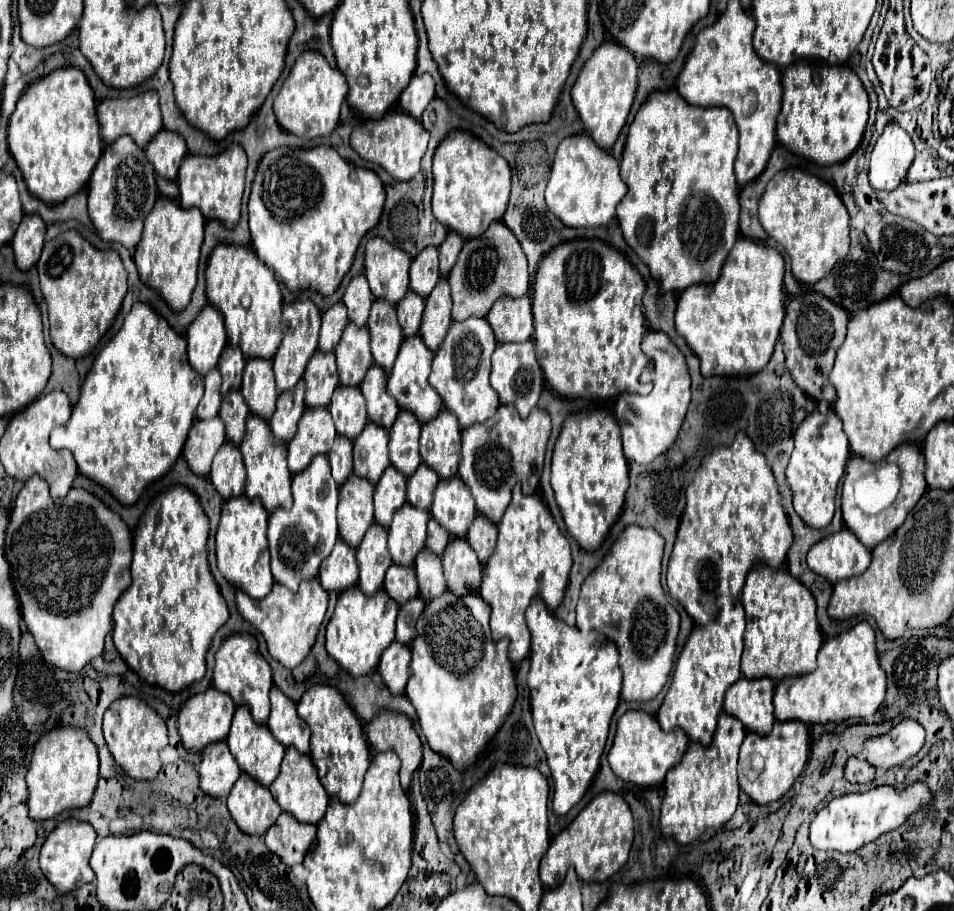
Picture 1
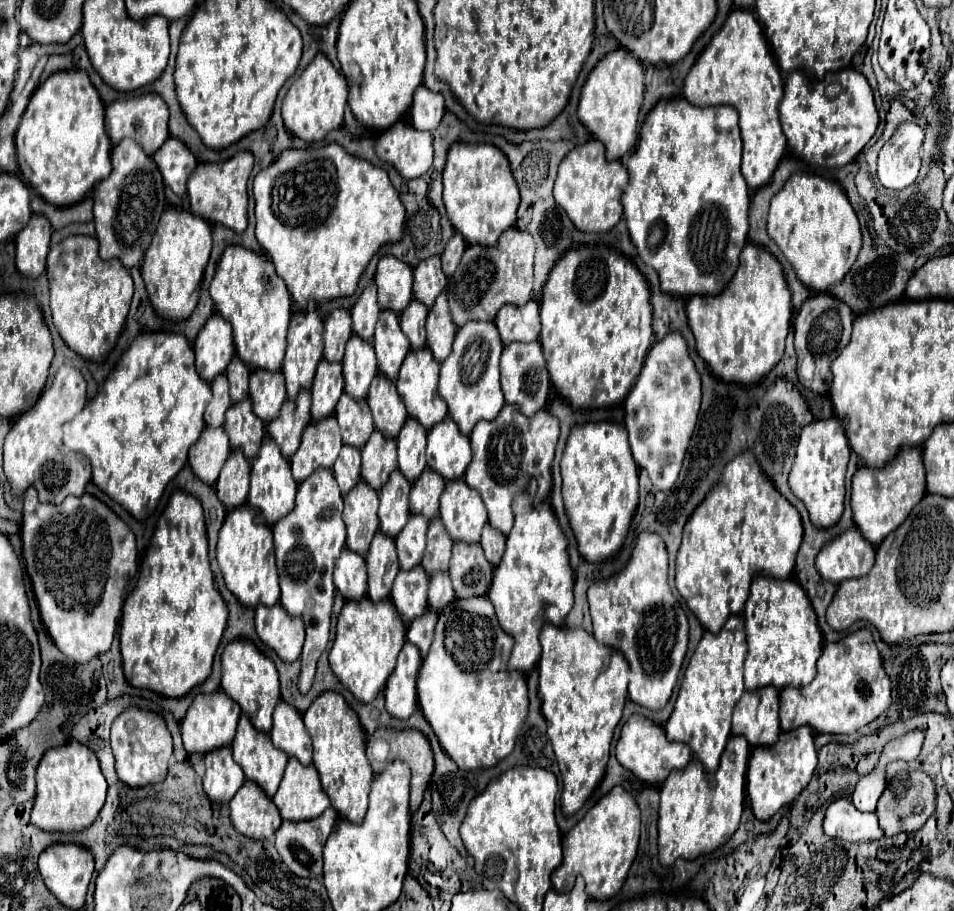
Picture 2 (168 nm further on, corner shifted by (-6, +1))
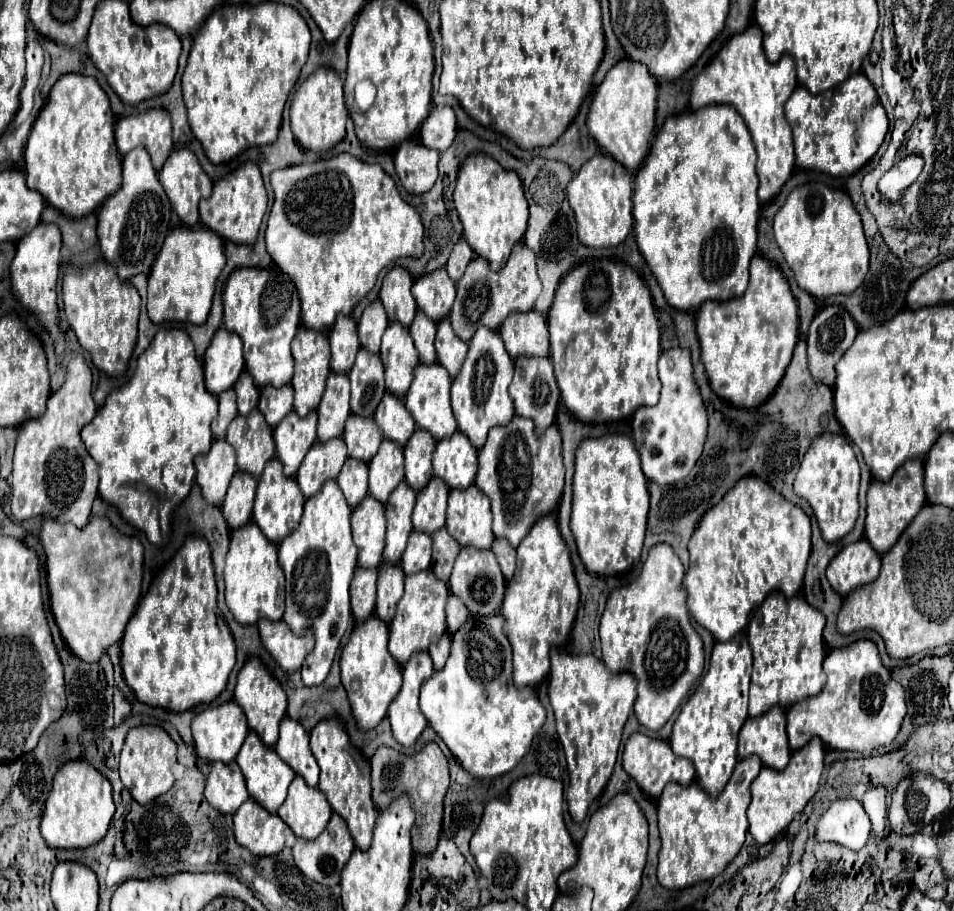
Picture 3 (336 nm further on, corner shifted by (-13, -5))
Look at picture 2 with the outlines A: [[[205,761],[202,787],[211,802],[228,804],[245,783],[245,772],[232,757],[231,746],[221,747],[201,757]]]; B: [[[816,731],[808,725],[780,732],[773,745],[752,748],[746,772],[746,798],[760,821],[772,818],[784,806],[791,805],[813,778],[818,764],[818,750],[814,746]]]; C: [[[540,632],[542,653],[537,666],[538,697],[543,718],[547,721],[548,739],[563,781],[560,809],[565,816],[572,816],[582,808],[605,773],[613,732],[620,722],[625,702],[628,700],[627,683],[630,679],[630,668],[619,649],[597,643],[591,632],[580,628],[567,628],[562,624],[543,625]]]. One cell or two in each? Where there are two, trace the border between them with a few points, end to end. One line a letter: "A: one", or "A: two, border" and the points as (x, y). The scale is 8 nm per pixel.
A: one
B: one
C: one

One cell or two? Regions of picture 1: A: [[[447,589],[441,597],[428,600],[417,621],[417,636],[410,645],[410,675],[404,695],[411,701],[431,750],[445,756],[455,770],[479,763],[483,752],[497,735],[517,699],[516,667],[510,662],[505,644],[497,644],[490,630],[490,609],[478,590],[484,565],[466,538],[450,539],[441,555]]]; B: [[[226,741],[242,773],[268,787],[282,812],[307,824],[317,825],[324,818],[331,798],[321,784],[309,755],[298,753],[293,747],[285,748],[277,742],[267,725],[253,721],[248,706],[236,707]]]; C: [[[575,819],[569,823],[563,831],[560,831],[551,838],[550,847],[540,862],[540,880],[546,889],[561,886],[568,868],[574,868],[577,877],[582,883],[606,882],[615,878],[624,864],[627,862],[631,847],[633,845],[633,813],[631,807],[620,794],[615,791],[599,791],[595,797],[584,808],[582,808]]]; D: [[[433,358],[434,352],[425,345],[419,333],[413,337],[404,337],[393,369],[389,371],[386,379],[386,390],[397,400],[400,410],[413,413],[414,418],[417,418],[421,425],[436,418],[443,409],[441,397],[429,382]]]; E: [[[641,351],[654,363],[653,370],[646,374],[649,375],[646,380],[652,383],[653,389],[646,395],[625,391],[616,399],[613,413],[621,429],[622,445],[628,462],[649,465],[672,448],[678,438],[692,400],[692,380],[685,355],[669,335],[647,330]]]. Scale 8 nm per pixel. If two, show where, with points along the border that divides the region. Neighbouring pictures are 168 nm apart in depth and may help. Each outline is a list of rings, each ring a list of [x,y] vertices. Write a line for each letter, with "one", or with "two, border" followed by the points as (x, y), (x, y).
A: two, border (448, 591), (450, 590), (460, 596), (469, 593), (477, 594)
B: two, border (286, 748), (279, 771), (267, 786)
C: one
D: one
E: one

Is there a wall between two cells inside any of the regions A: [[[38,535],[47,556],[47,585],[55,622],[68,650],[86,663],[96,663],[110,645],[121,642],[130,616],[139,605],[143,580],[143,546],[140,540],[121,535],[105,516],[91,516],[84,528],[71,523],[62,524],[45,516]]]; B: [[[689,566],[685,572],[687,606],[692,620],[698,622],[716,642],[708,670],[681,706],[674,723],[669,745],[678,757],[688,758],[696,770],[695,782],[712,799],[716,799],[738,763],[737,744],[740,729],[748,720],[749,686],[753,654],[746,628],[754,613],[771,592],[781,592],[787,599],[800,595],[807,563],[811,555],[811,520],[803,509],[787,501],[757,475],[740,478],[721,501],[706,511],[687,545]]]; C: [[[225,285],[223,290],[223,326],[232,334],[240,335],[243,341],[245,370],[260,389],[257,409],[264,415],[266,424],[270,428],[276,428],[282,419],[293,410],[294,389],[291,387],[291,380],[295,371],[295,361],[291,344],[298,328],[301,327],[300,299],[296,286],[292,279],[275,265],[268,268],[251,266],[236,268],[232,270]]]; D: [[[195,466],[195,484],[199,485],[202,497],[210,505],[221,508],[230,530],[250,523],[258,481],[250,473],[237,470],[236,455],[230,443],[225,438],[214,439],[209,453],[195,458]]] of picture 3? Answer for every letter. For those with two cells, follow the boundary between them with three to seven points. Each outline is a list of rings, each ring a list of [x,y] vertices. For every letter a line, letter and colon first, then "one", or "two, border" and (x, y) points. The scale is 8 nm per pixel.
A: one
B: two, border (745, 631), (740, 631), (726, 640), (721, 641), (718, 639), (716, 641)
C: two, border (290, 384), (283, 384), (279, 387), (266, 385), (260, 389)
D: two, border (237, 470), (229, 480), (220, 505), (221, 507)

